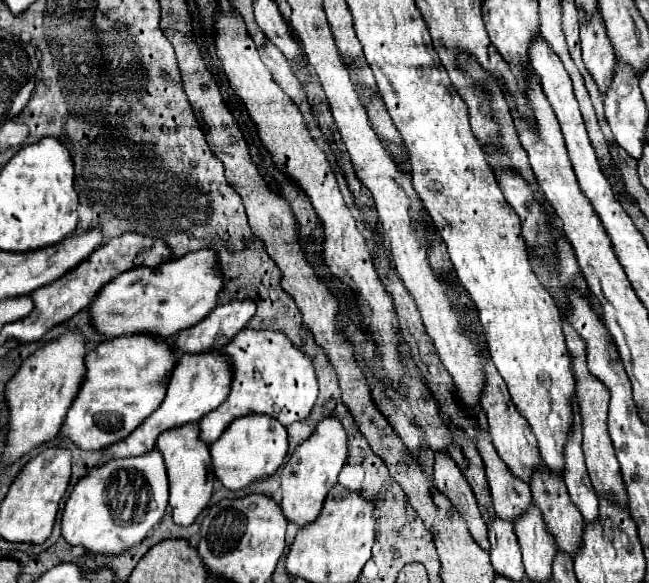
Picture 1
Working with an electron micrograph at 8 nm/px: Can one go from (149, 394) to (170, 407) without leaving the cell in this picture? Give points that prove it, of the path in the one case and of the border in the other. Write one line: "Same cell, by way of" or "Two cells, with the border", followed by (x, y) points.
Two cells, with the border (119, 440), (128, 438), (143, 423), (145, 418), (151, 416), (159, 408), (161, 402), (165, 399), (167, 384), (175, 367), (177, 356)

